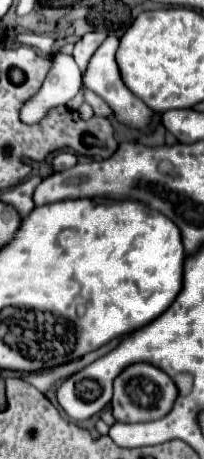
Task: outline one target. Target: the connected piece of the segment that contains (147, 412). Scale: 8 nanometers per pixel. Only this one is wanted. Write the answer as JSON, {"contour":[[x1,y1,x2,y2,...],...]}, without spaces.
{"contour":[[133,364,115,378,111,410,117,422,153,422,165,418,171,412,177,396,177,386,163,370,151,364]]}

